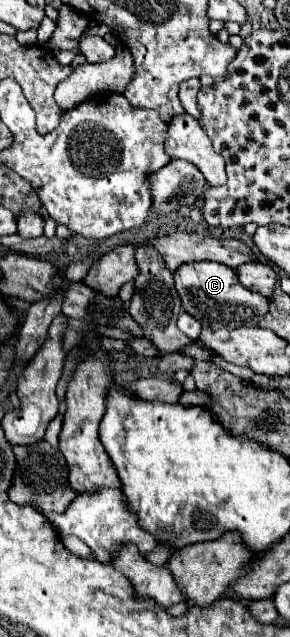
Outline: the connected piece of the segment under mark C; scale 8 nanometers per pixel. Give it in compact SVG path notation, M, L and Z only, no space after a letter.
M194 261L184 263L174 271L176 291L182 299L182 307L188 315L200 321L202 327L208 329L234 329L234 327L254 327L258 325L260 317L268 311L268 299L260 293L252 293L244 289L236 281L234 269L216 263L216 261Z

